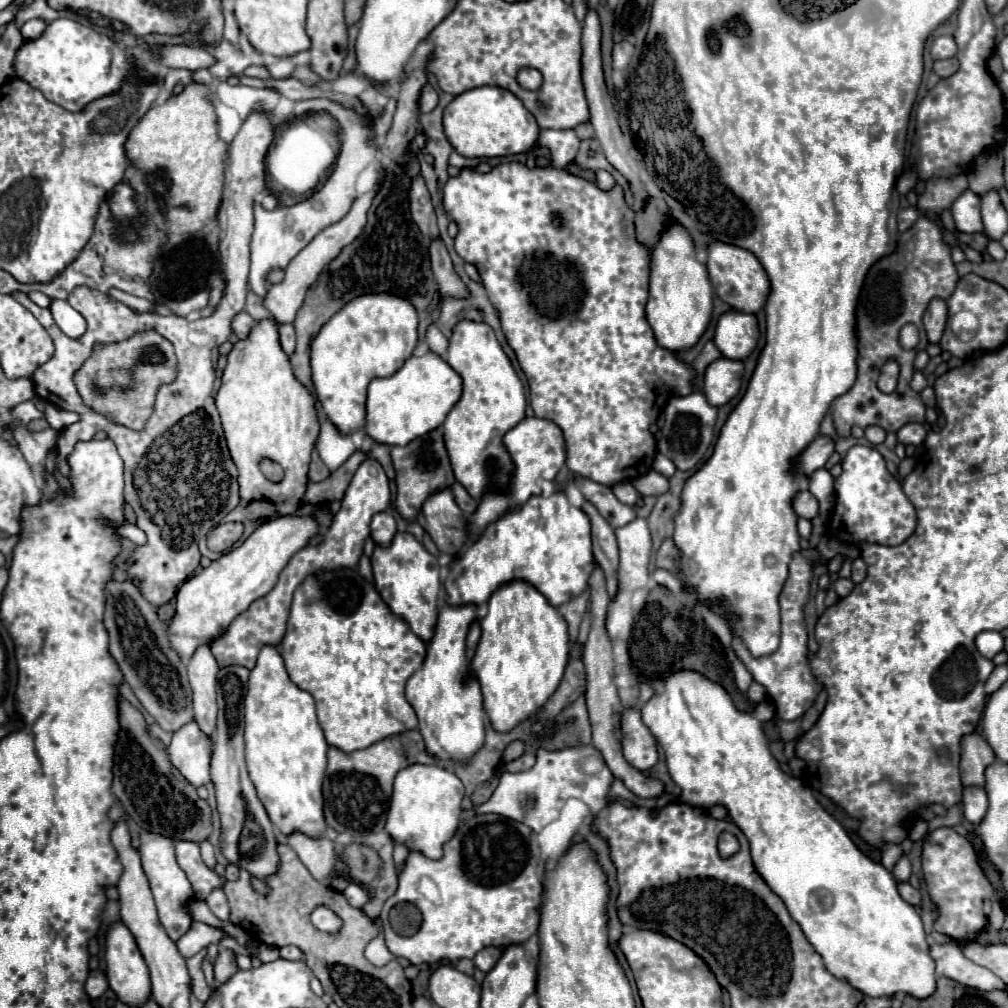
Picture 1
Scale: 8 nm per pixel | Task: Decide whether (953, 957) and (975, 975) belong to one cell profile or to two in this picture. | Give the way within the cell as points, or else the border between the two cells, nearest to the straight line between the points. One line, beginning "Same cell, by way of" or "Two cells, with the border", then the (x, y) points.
Same cell, by way of (965, 967)

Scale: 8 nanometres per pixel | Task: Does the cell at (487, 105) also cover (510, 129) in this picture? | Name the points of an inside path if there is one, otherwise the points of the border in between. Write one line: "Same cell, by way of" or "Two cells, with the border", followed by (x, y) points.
Same cell, by way of (496, 119)

